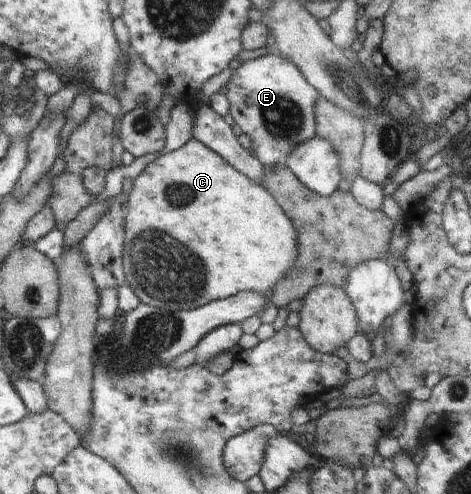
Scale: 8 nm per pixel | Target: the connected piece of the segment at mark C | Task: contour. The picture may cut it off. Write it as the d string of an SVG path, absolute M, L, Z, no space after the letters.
M174 141L171 152L149 163L132 180L129 201L124 206L126 236L122 266L128 286L141 304L164 306L175 312L192 310L241 292L269 295L277 280L292 269L297 236L288 215L261 184L237 171L201 142Z

